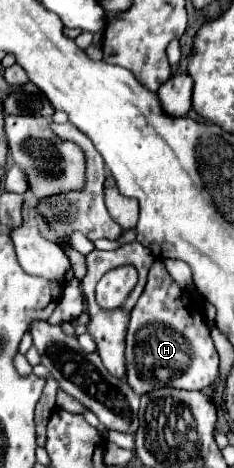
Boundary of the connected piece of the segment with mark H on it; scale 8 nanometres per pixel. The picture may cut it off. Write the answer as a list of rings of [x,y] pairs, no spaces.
[[[156,259],[150,267],[144,293],[130,313],[126,333],[126,383],[138,395],[158,387],[204,391],[202,387],[212,385],[218,375],[218,353],[200,311],[198,301],[170,279],[162,261]]]

